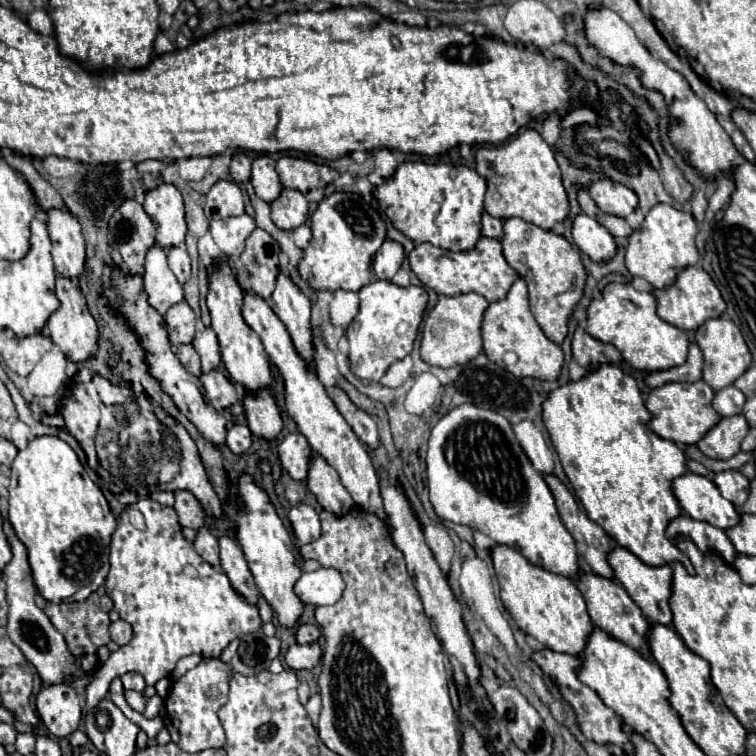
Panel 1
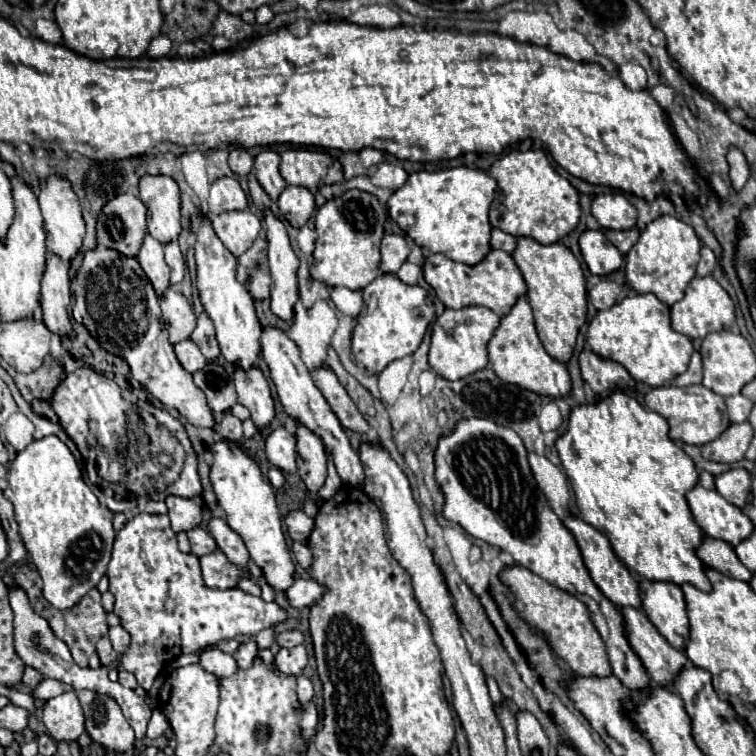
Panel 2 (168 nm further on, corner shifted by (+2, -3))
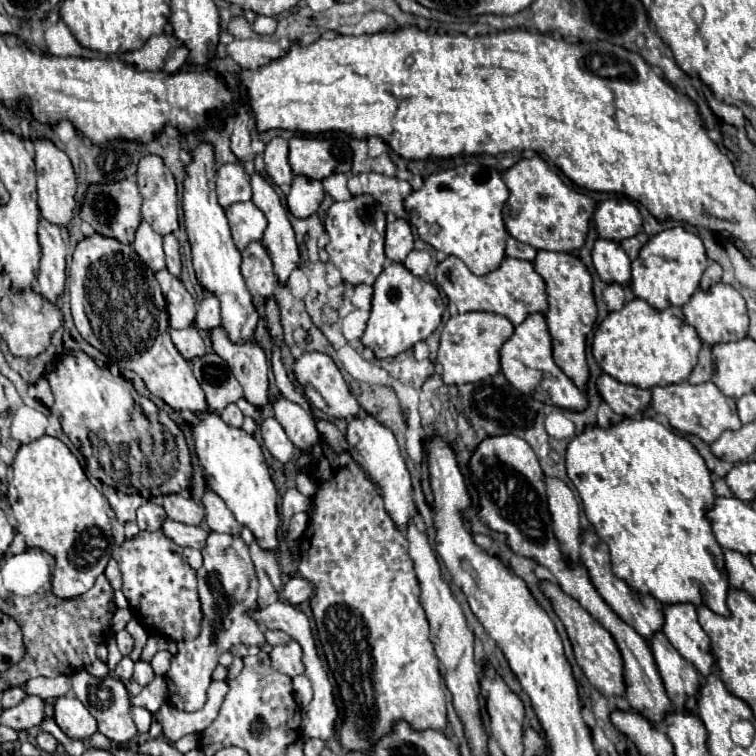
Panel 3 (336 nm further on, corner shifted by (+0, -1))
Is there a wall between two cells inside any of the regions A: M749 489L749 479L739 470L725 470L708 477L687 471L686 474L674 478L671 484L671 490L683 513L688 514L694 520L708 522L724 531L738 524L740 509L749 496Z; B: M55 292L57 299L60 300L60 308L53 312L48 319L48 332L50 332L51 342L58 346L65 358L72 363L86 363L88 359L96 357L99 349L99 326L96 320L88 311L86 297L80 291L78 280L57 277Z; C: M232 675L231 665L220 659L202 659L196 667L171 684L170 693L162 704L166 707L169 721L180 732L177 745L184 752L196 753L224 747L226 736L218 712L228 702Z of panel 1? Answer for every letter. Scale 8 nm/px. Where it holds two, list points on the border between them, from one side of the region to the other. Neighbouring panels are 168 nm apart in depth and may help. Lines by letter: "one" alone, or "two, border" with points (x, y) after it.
A: two, border (712, 476), (711, 478), (717, 489), (739, 510)
B: one
C: one

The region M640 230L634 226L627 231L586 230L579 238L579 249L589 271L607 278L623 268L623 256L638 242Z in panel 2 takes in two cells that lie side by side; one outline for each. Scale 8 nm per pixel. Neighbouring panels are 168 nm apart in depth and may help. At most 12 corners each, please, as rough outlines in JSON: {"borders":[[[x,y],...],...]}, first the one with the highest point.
{"borders":[[[605,230],[607,239],[626,256],[638,242],[641,231]],[[586,230],[579,249],[589,271],[607,278],[623,255],[603,230]]]}

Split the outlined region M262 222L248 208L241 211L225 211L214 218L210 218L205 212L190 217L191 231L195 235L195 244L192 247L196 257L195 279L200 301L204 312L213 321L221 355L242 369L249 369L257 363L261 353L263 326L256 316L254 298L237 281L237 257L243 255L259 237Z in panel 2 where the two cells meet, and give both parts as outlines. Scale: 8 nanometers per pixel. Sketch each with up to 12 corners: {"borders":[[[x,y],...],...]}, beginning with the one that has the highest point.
{"borders":[[[248,208],[211,218],[218,239],[240,257],[262,222]],[[190,217],[196,285],[221,355],[255,365],[263,332],[237,257]]]}

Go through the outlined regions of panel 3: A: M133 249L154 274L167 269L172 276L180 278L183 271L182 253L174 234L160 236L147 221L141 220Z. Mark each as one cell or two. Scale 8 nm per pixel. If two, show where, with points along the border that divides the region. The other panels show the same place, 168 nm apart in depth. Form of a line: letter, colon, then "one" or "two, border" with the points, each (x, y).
A: two, border (163, 236), (162, 250), (165, 255), (166, 268)

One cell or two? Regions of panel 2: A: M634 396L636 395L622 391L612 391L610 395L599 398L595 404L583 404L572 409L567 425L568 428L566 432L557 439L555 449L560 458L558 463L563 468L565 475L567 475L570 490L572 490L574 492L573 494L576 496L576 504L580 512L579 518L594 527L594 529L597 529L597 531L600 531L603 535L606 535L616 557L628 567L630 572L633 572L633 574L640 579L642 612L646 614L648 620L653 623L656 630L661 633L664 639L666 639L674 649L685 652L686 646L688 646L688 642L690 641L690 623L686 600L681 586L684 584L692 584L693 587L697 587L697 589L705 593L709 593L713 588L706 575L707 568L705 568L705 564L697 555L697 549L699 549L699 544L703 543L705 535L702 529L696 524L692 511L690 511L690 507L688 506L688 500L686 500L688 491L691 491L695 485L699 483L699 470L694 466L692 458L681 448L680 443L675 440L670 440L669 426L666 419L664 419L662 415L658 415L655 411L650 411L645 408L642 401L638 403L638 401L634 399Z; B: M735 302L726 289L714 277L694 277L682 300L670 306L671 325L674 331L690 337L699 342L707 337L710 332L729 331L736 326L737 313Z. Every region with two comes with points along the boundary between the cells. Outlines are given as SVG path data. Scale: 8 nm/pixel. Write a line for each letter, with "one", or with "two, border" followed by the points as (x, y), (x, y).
A: two, border (640, 580), (673, 582), (680, 587)
B: one

